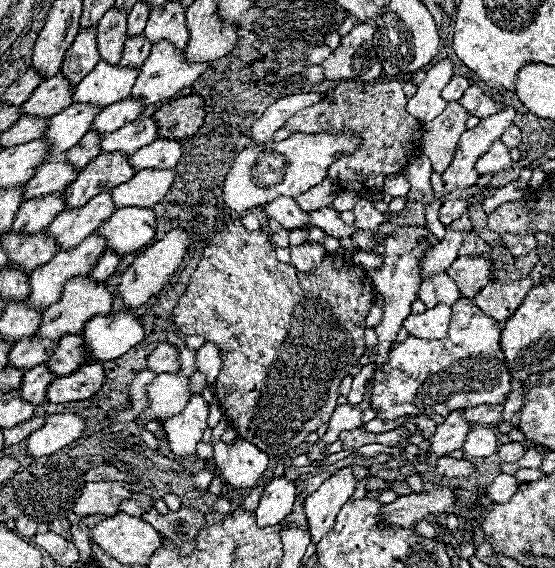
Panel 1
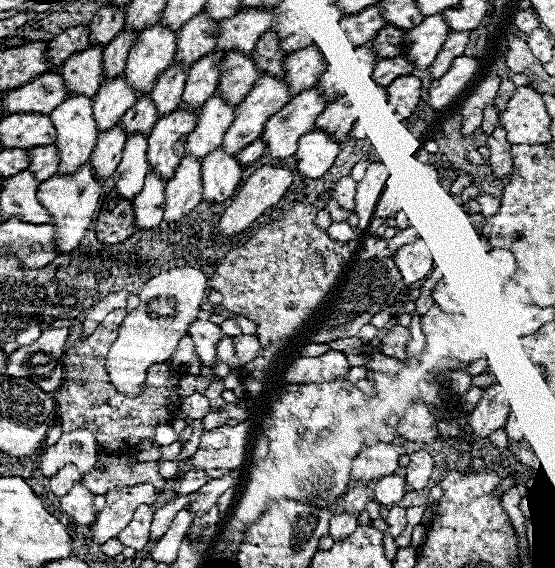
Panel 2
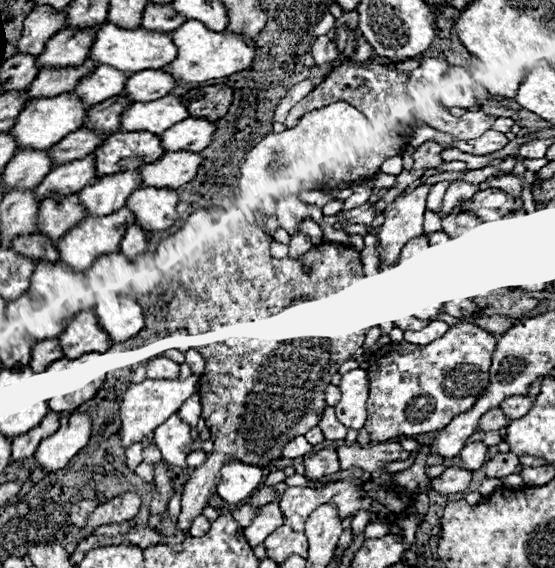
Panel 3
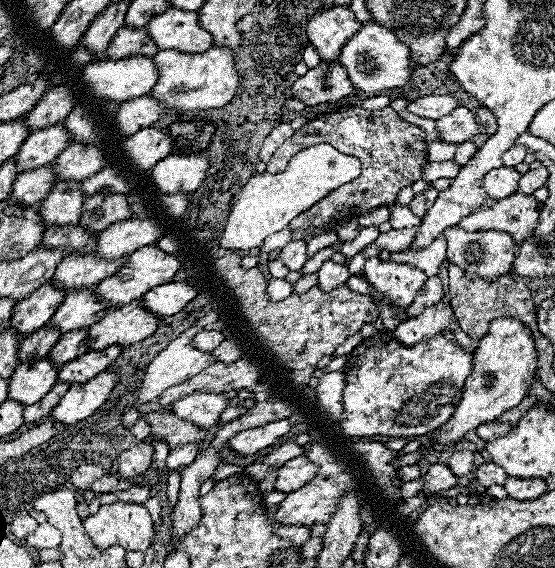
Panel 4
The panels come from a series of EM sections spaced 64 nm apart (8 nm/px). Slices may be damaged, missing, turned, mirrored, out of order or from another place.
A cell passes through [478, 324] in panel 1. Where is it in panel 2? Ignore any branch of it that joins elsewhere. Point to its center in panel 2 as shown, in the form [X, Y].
[311, 430]

